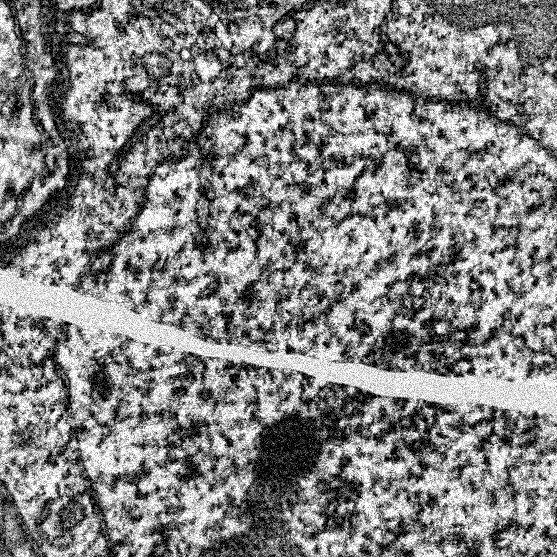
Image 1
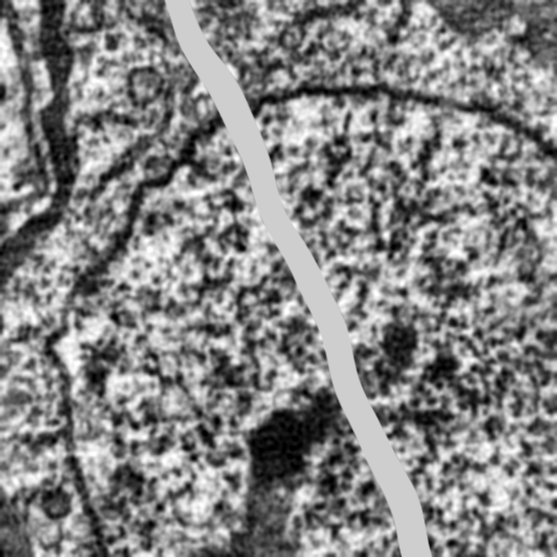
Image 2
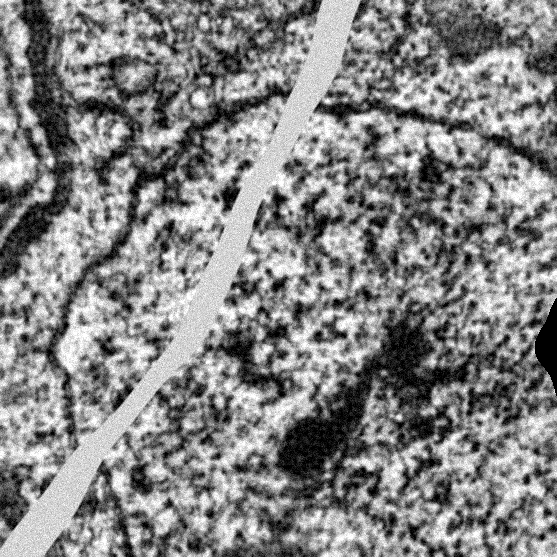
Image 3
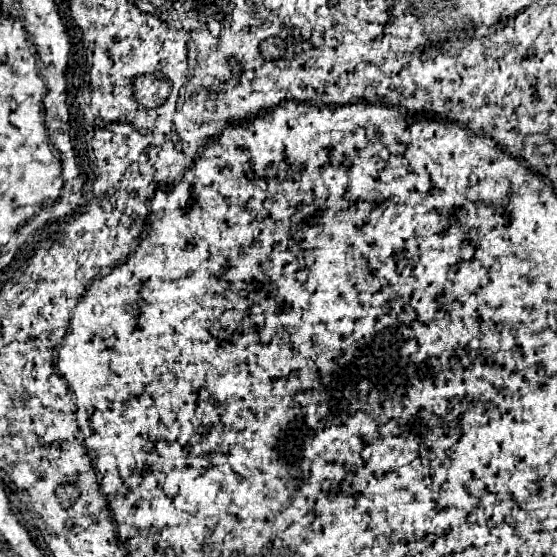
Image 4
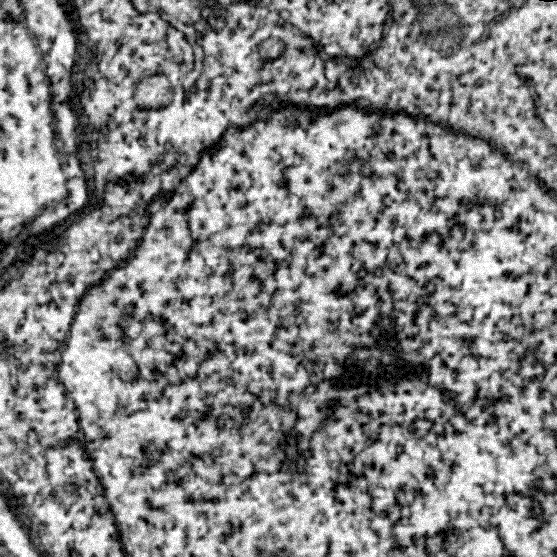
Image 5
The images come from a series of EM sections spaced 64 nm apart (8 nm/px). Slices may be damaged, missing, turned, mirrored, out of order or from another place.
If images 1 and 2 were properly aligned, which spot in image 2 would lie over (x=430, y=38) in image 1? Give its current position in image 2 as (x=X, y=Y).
(x=443, y=37)

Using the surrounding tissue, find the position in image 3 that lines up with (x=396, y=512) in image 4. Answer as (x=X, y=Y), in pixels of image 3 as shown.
(x=405, y=517)

